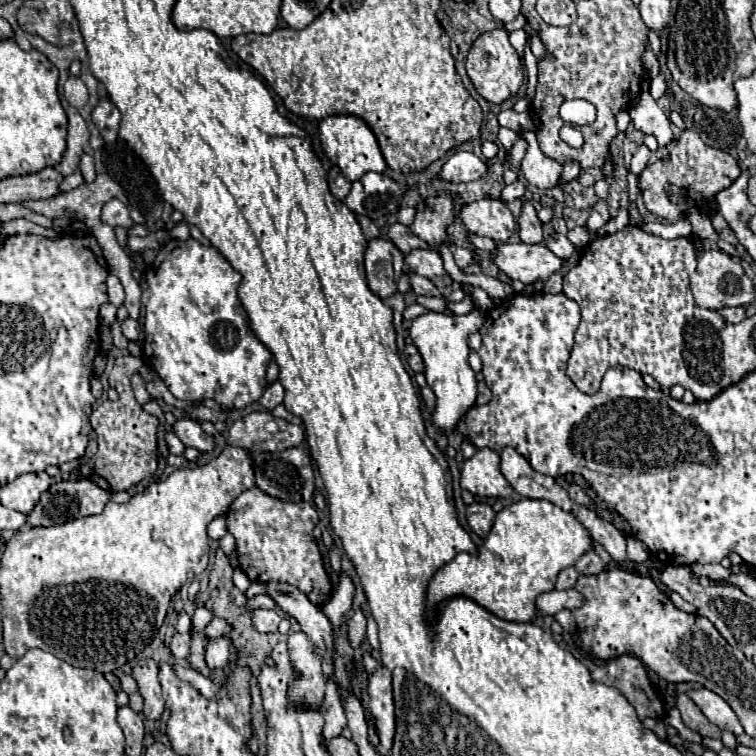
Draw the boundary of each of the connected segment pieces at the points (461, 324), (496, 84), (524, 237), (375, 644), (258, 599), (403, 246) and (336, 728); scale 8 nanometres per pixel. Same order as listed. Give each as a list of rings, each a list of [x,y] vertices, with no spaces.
[[[473,310],[465,316],[445,316],[439,312],[427,312],[413,320],[409,328],[409,336],[413,344],[419,348],[425,362],[425,378],[431,390],[437,396],[437,408],[433,412],[433,424],[439,430],[453,432],[455,424],[461,416],[475,404],[477,396],[477,380],[475,372],[469,366],[469,332],[477,332],[483,324],[483,316],[479,310]]]
[[[495,28],[491,32],[481,34],[473,42],[473,46],[467,54],[467,74],[469,74],[475,90],[491,104],[503,104],[505,100],[517,96],[517,92],[523,84],[523,66],[521,66],[517,52],[509,44],[509,32],[507,30]]]
[[[523,202],[523,212],[519,218],[519,238],[525,244],[541,244],[543,242],[543,224],[537,218],[537,212],[531,202]]]
[[[365,612],[365,618],[367,618],[367,640],[373,648],[373,652],[379,650],[379,640],[377,640],[377,622],[373,620],[373,616],[369,612]]]
[[[255,596],[247,602],[245,610],[253,610],[253,608],[271,608],[273,610],[273,608],[277,608],[277,604],[275,604],[275,600],[271,600],[271,596]]]
[[[399,222],[389,228],[387,236],[389,236],[389,240],[391,240],[403,254],[407,254],[407,252],[411,252],[411,250],[415,250],[415,248],[429,248],[429,244],[425,244],[423,240],[419,240],[407,226],[403,226],[403,224],[399,224]]]
[[[329,680],[327,684],[327,692],[325,692],[325,702],[323,702],[323,718],[325,718],[325,726],[323,726],[323,740],[331,740],[335,736],[341,734],[341,730],[347,726],[347,718],[345,718],[345,710],[341,706],[335,682]]]

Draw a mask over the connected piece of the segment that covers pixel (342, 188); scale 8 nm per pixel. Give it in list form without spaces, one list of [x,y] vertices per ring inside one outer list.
[[[333,166],[333,168],[329,170],[329,188],[331,188],[331,192],[333,192],[339,200],[345,200],[347,192],[349,192],[349,188],[351,188],[351,182],[347,182],[347,180],[343,178],[343,174],[341,174],[341,170],[339,170],[337,166]]]

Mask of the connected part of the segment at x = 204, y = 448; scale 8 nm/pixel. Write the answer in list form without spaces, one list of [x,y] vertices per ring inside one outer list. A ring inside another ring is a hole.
[[[181,418],[175,422],[175,434],[181,438],[181,442],[185,446],[191,446],[199,452],[211,452],[215,448],[215,440],[213,436],[205,434],[203,428],[199,426],[199,422],[191,420],[191,418]]]

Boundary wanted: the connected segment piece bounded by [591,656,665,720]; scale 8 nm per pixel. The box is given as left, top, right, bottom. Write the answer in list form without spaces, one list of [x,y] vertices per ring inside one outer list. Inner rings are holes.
[[[619,656],[611,662],[597,666],[591,671],[592,678],[607,686],[617,686],[617,690],[633,704],[639,720],[643,718],[663,718],[665,708],[655,694],[643,662],[635,656]]]

